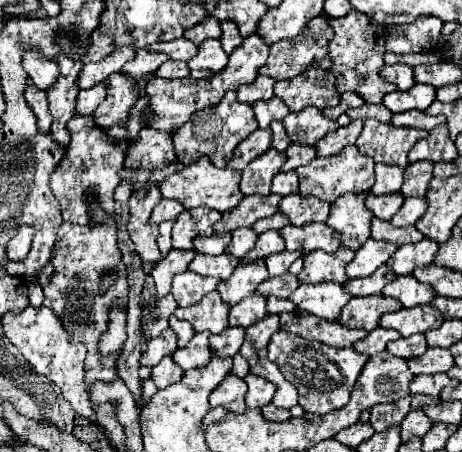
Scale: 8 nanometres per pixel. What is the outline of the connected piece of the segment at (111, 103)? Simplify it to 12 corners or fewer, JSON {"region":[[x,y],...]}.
{"region":[[128,74],[106,78],[106,100],[94,120],[114,138],[140,98],[138,84]]}

